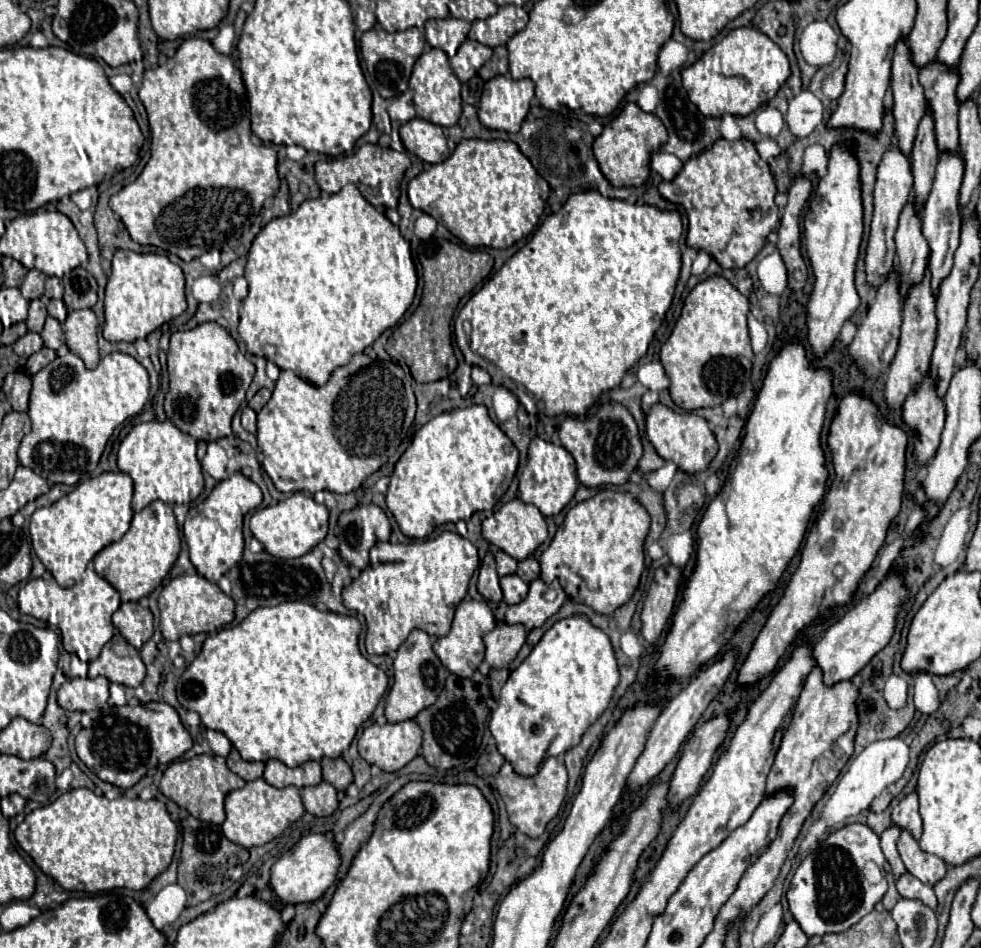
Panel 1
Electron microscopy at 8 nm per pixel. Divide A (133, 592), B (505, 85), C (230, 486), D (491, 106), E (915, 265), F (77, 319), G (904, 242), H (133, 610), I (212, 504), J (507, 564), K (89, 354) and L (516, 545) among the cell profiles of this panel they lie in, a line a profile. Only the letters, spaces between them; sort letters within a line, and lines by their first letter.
A
B D
C I
E G
F K
H
J
L

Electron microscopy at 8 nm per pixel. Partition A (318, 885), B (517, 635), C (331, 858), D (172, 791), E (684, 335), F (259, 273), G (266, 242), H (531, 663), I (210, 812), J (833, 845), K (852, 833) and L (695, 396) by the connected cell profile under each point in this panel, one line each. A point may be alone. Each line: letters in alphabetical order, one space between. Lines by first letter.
A C
B
D I
E L
F G
H
J K

